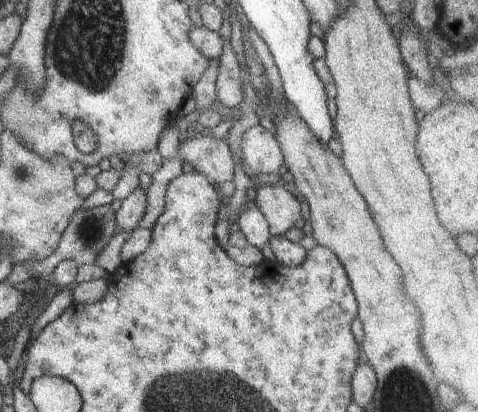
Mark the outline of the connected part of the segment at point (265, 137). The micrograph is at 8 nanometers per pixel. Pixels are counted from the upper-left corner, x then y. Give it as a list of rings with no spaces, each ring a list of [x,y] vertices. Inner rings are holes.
[[[262,125],[248,128],[241,136],[242,160],[254,174],[278,173],[284,157],[278,141]]]

